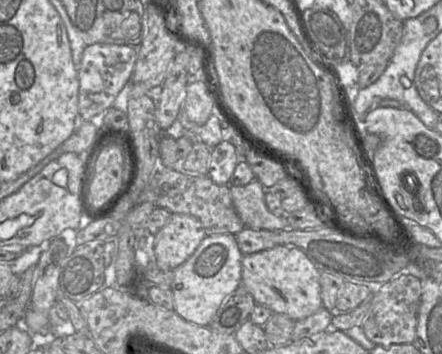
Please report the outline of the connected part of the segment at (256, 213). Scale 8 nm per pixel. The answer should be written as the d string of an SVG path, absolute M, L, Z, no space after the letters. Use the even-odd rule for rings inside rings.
M258 180L245 186L230 186L229 188L233 206L245 228L268 231L293 230L289 228L284 217L275 216L268 210L265 204L266 189Z

